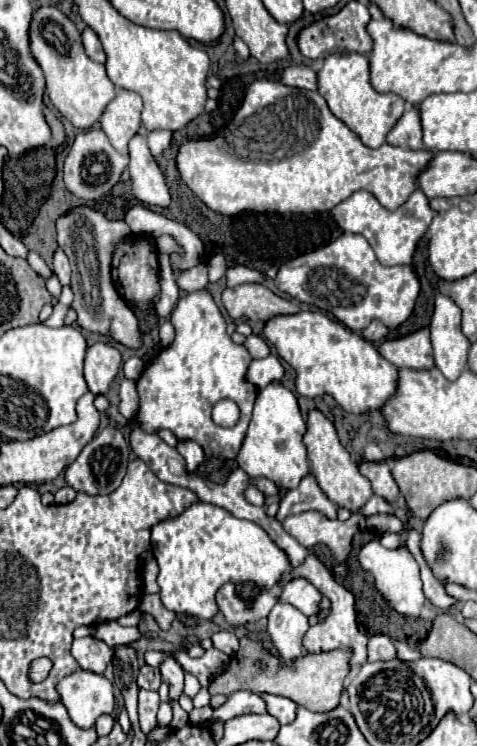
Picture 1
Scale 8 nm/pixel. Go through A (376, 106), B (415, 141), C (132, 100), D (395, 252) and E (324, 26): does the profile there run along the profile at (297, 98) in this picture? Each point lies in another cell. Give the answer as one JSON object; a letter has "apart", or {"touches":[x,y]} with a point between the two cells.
{"A":{"touches":[347,124]},"B":{"touches":[405,146]},"C":"apart","D":{"touches":[376,198]},"E":"apart"}

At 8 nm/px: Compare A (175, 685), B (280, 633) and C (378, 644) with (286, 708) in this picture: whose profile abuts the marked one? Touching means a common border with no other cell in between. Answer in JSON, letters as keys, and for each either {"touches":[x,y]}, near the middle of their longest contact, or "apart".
{"A":"apart","B":"apart","C":"apart"}

